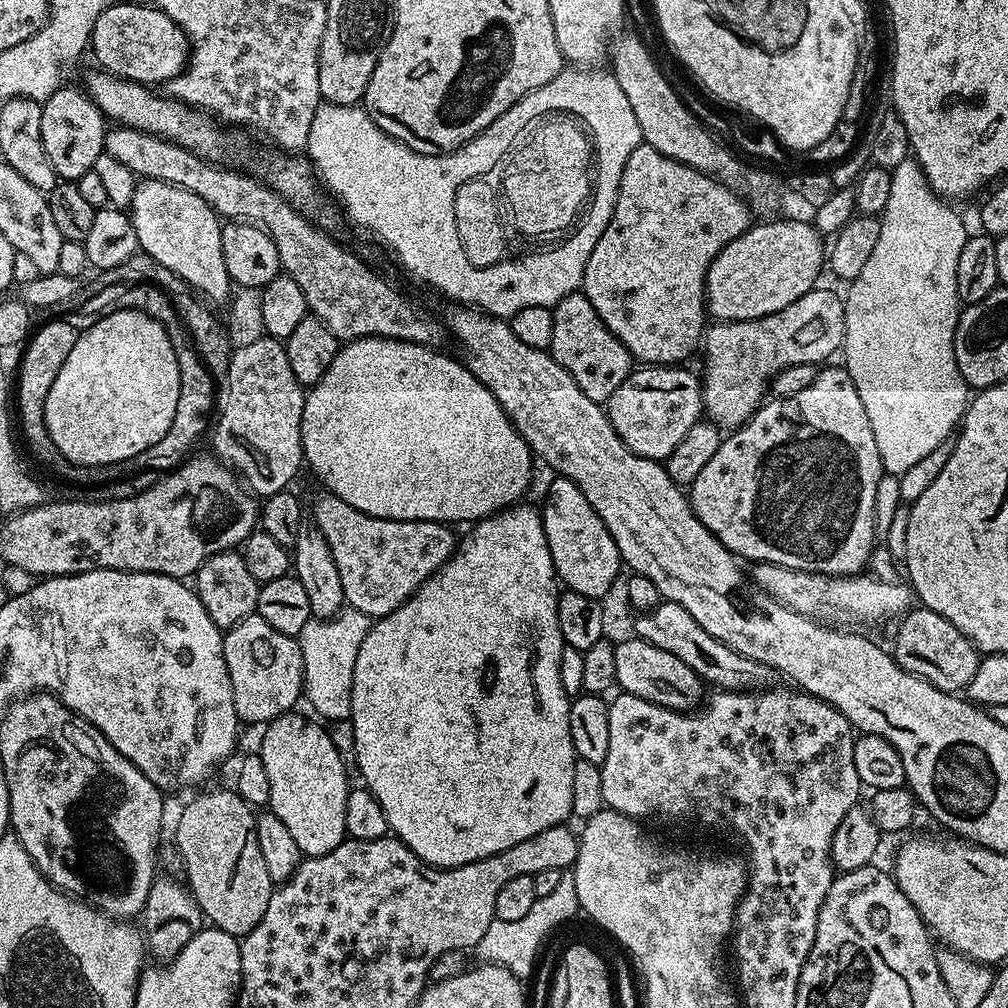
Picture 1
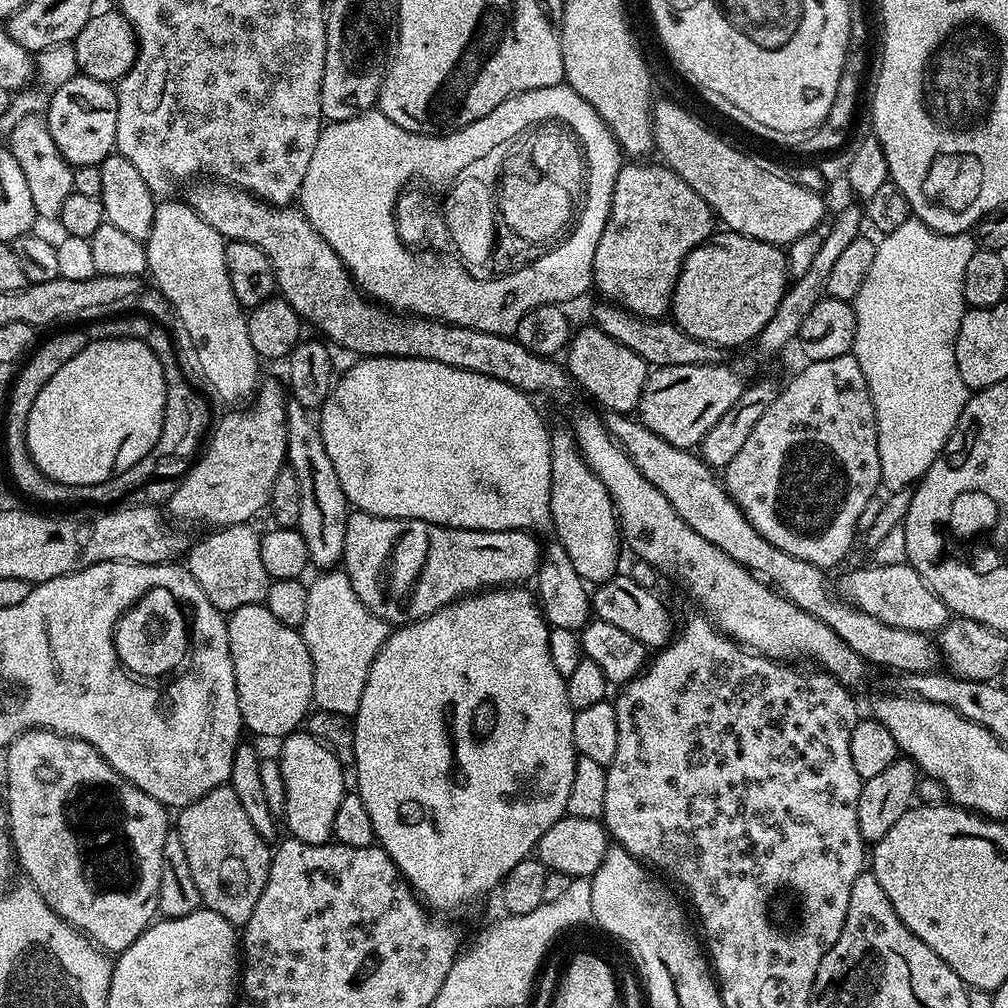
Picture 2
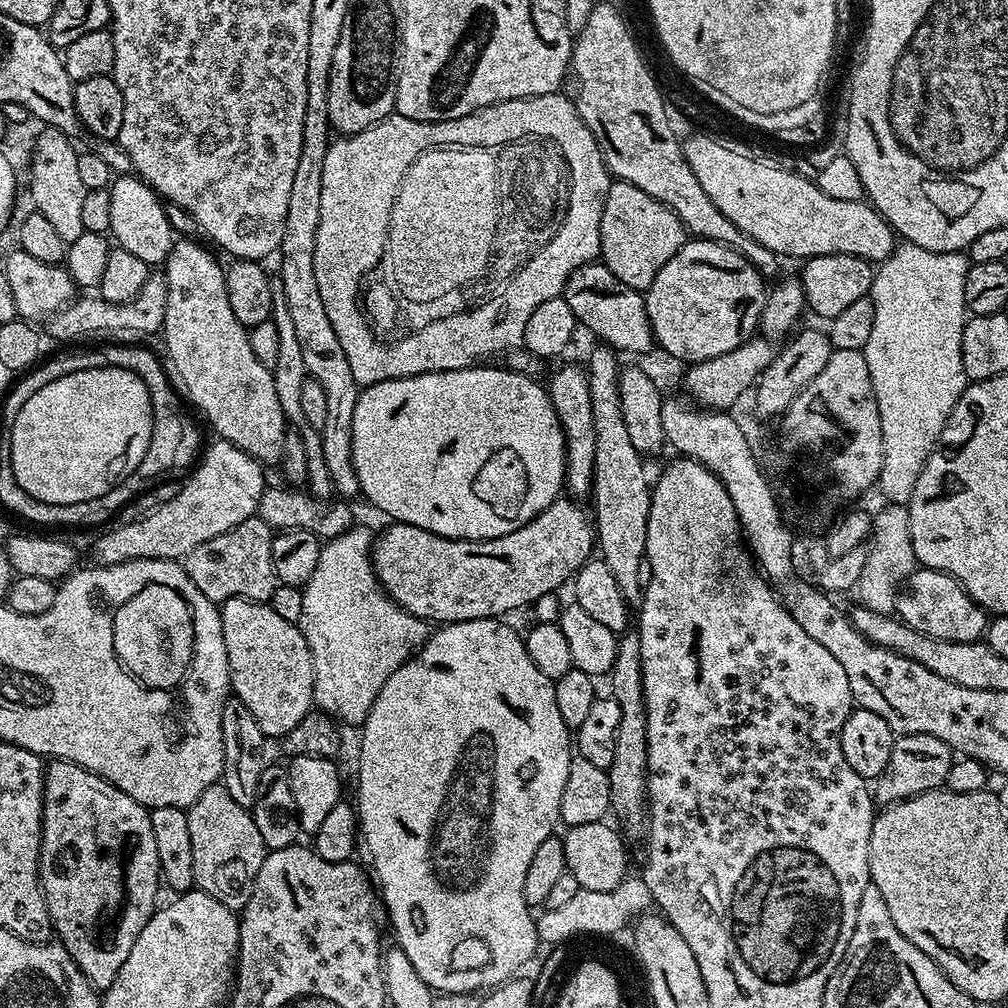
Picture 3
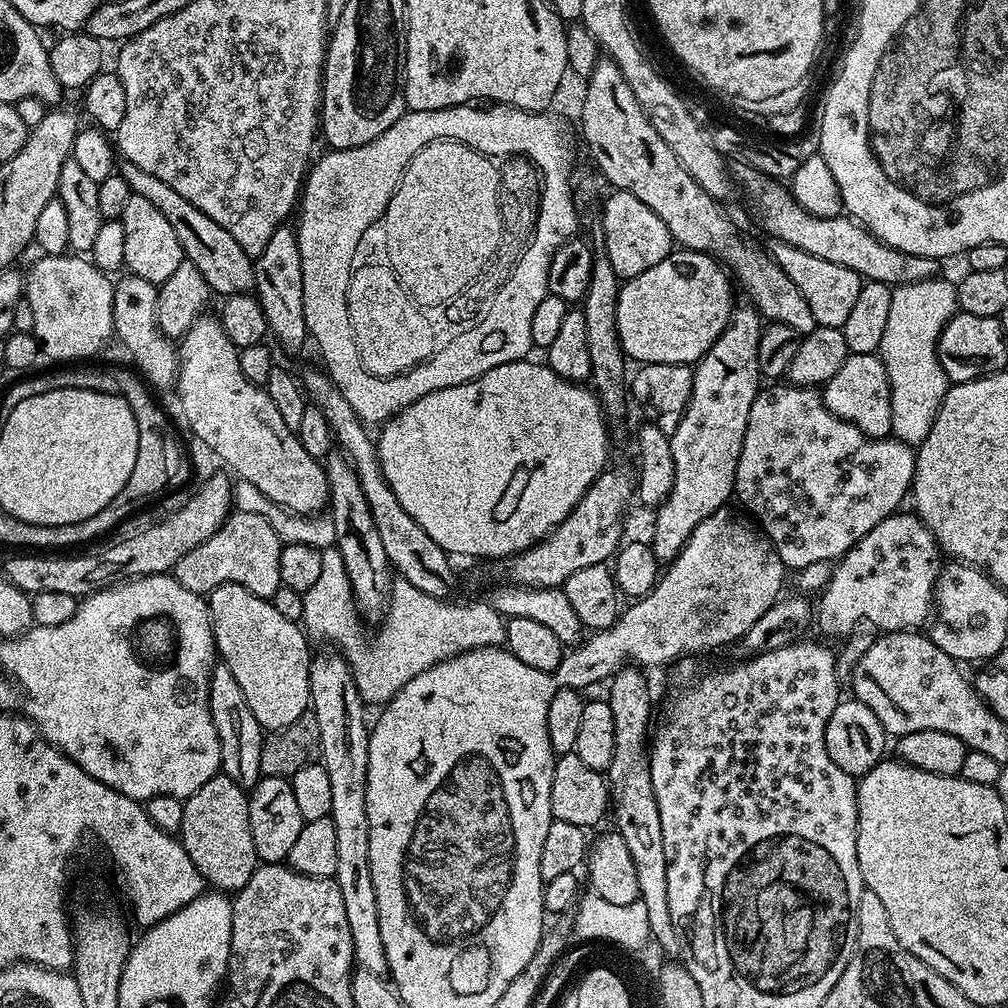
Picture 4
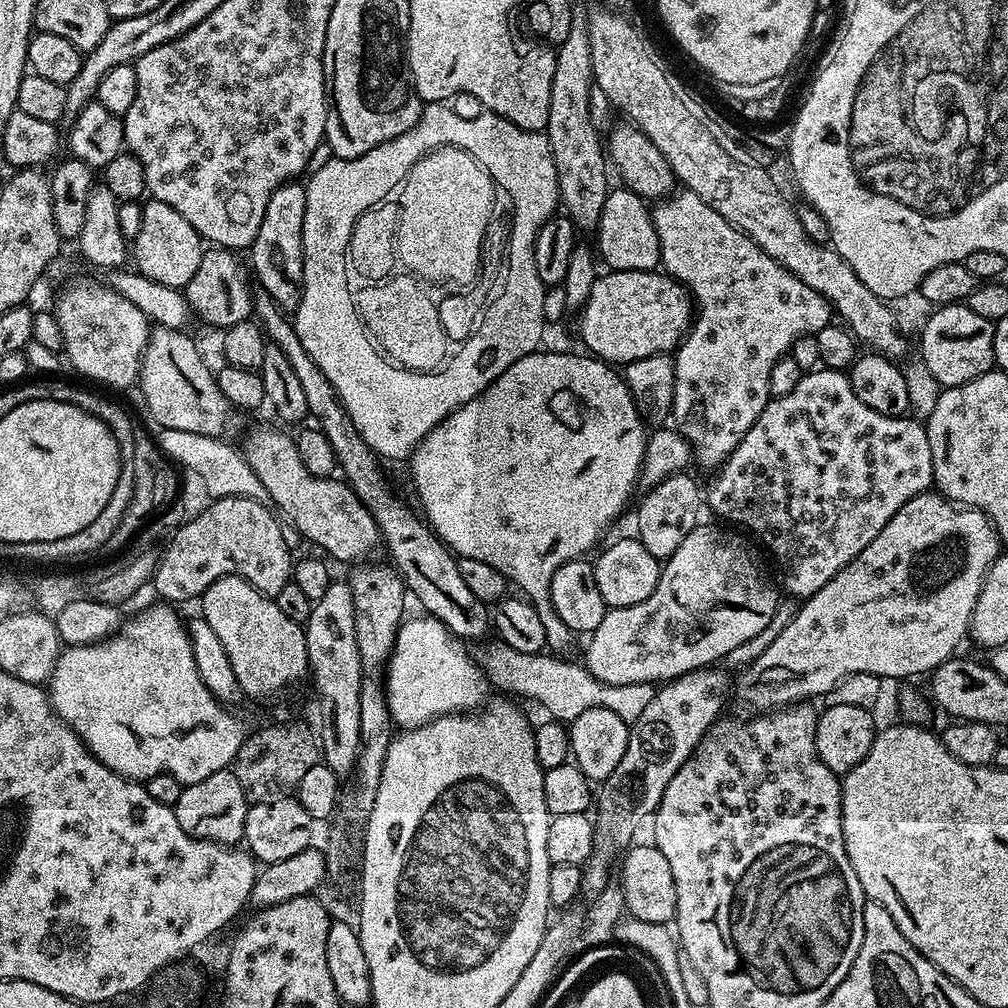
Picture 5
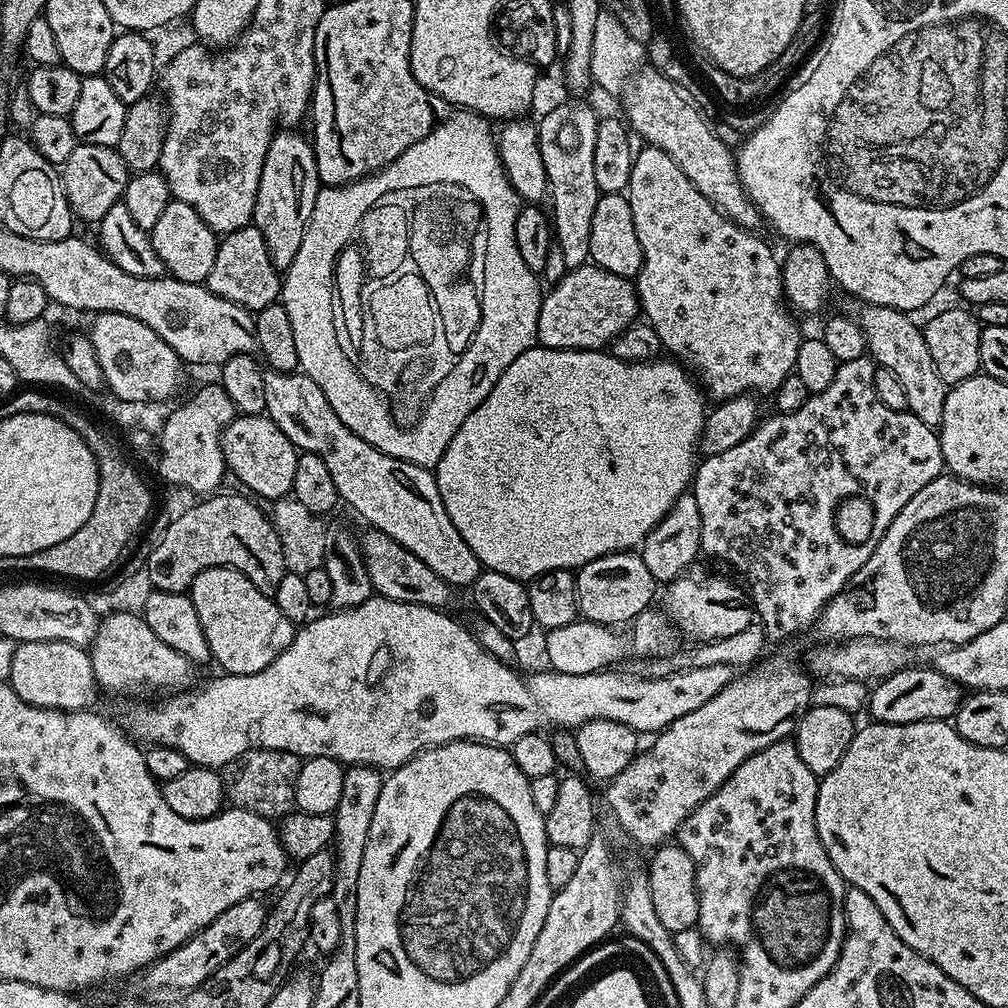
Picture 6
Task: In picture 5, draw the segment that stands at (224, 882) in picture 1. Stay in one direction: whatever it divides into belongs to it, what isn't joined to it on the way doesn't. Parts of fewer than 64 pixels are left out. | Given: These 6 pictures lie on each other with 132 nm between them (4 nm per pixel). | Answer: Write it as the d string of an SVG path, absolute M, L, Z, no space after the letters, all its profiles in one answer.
M225 770L210 774L210 778L202 778L202 782L197 784L183 785L174 811L178 818L178 826L182 826L186 834L215 844L236 846L244 838L249 803L236 775L230 770Z

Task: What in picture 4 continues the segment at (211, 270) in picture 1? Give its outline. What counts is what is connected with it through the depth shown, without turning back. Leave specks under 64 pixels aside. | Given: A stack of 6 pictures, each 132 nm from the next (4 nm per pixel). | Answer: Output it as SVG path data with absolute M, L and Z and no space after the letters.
M201 318L194 322L194 326L190 326L190 330L181 336L178 341L178 355L180 357L180 374L177 381L177 391L180 392L180 408L184 411L184 420L192 427L191 435L201 439L215 449L215 453L221 458L222 465L230 466L237 472L236 476L241 480L250 482L251 485L256 486L262 494L270 498L271 502L276 503L278 506L284 508L288 512L296 513L300 516L311 516L313 514L320 514L329 507L328 505L328 479L324 473L324 466L321 461L316 460L310 454L306 454L306 450L302 450L302 442L297 438L296 433L291 432L289 427L286 426L285 420L278 414L278 409L274 406L274 402L268 397L265 389L259 384L250 382L246 378L246 374L242 374L240 369L240 354L235 344L230 342L230 338L226 338L226 330L220 324L219 319Z

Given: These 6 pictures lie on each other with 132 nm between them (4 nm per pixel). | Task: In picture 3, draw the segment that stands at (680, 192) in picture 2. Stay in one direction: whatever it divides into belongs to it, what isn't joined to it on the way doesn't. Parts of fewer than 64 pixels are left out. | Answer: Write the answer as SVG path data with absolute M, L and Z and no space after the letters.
M616 180L609 183L606 202L602 206L602 222L600 223L600 255L599 259L626 286L647 290L654 282L658 270L678 254L678 250L683 246L686 239L686 229L684 223L674 214L672 208L668 208L662 202L658 202L646 194L646 190L638 190L625 180Z

